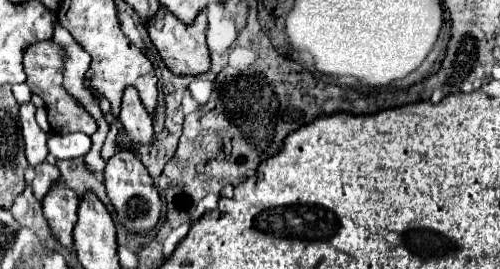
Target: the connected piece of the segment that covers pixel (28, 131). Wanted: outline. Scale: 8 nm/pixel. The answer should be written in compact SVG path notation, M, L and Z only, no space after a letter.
M33 103L21 105L19 119L21 119L21 129L23 129L23 141L25 141L25 157L27 157L29 165L35 167L35 165L43 163L49 153L47 135L39 129L39 125L35 121L35 105Z

